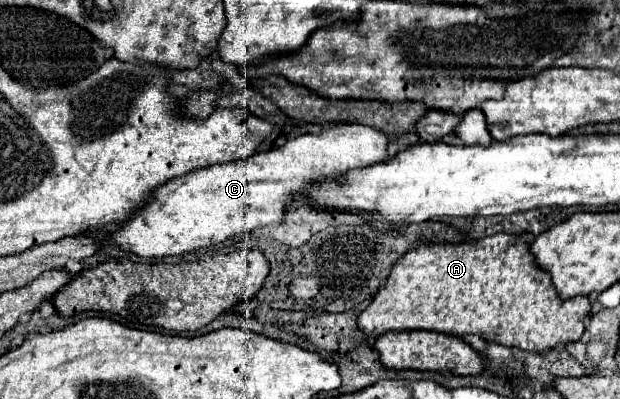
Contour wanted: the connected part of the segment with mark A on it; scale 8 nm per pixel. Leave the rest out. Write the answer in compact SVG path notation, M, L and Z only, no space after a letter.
M501 232L481 240L467 240L461 244L427 244L405 252L391 268L385 286L359 314L357 324L369 342L391 330L431 330L453 336L475 334L487 342L541 352L551 350L561 342L577 342L585 332L585 316L589 310L591 304L587 296L561 300L551 284L551 278L535 264L535 258L529 254L529 246L523 242L523 238Z

